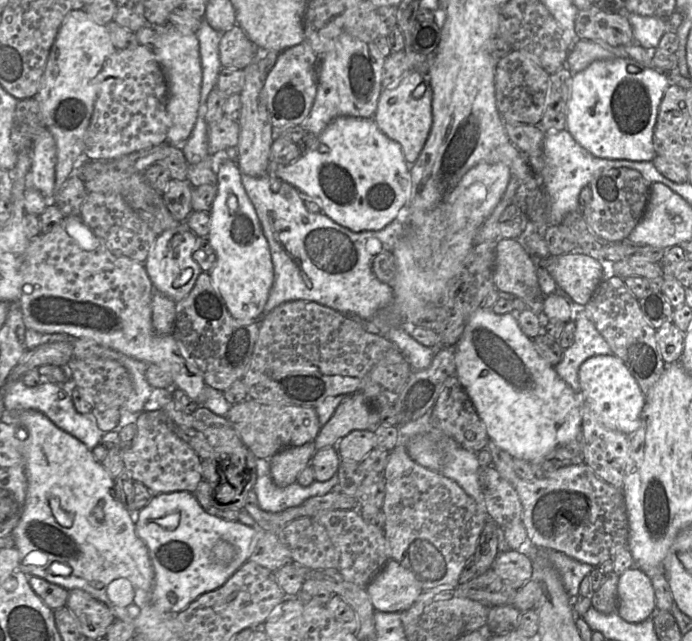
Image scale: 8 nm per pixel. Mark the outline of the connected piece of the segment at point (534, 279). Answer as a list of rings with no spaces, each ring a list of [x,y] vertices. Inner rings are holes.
[[[499,239],[494,282],[499,292],[522,299],[531,311],[543,317],[546,296],[538,281],[537,266],[518,240]]]

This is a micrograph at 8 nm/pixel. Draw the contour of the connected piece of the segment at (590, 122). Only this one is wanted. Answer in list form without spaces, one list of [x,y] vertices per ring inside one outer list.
[[[615,57],[596,60],[572,76],[566,129],[576,142],[595,157],[652,162],[657,156],[653,137],[659,108],[670,85],[665,72],[658,71],[653,67],[646,67],[634,59]]]

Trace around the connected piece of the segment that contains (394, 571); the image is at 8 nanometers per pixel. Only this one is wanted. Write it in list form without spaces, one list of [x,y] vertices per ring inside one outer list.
[[[394,559],[386,562],[366,589],[374,609],[382,612],[402,612],[424,591],[414,574]]]

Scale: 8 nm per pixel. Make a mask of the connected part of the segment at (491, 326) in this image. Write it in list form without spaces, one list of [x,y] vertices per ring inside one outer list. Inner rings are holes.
[[[479,308],[455,346],[456,376],[471,399],[487,433],[513,459],[532,462],[575,439],[582,430],[583,402],[540,354],[534,340],[521,329],[516,314],[498,315]]]

